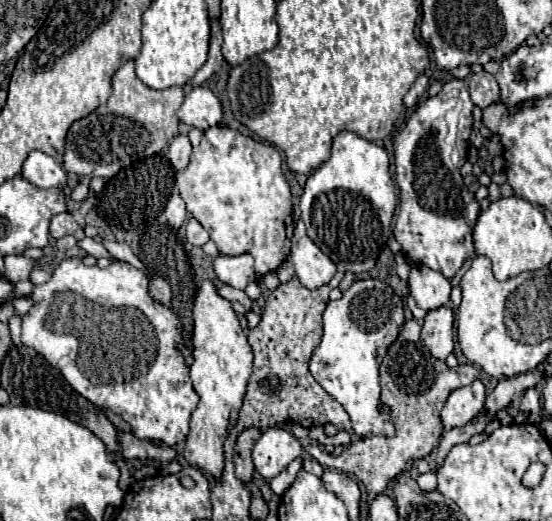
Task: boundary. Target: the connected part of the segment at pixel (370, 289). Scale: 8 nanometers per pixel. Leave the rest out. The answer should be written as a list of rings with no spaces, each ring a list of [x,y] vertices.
[[[379,279],[355,281],[341,299],[329,301],[323,313],[323,337],[309,361],[315,381],[349,413],[357,437],[393,435],[389,409],[379,401],[379,363],[403,325],[403,303]]]

